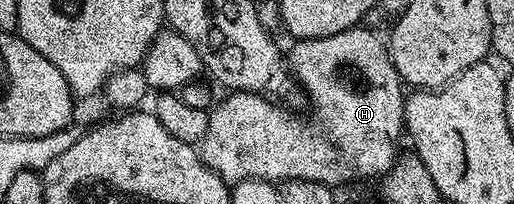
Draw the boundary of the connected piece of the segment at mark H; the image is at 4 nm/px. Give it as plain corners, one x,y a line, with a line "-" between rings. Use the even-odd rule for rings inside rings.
358,25
351,29
343,29
343,33
331,33
331,37
315,37
314,39
298,39
292,45
293,48
287,51
287,66
295,76
296,82
305,86
305,91
309,94
309,103
313,106
313,115
317,118
317,123
304,123
301,119
296,119
289,111
284,111
280,107
280,102
264,95
257,95
254,91
233,91
221,104
214,106
209,111
209,128
199,144
199,154
201,159
209,166
223,182
230,185
243,181
244,179
268,179
270,181
288,181
290,179
302,179
303,181
315,181
316,183
326,183
328,187
340,188
340,183
349,183
352,179
365,179
368,175
383,177
391,169
391,165
396,161
399,154
397,142
403,139
405,131
405,100
407,98
406,88
401,82
399,73
389,56
389,49
384,38
381,39
376,30
364,25

